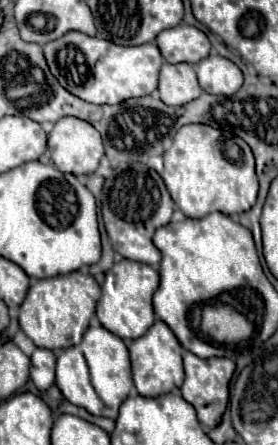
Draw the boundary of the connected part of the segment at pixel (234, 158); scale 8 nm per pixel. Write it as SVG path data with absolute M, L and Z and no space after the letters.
M184 125L178 129L172 147L164 153L162 179L176 207L192 219L202 219L214 211L224 215L244 213L256 203L258 195L250 147L210 125Z

